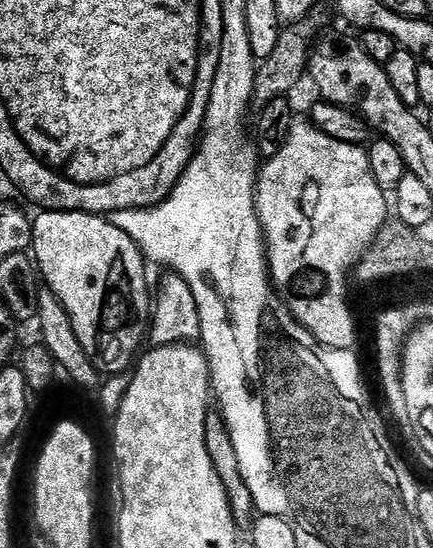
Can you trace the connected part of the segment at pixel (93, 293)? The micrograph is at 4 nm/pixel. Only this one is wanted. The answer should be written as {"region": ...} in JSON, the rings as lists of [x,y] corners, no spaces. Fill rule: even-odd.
{"region":[[[45,209],[39,214],[32,219],[30,248],[39,278],[65,307],[74,333],[90,354],[92,347],[96,347],[96,319],[100,319],[100,299],[104,299],[104,283],[109,283],[108,271],[112,271],[112,263],[116,263],[116,255],[136,255],[140,249],[103,214]]]}

